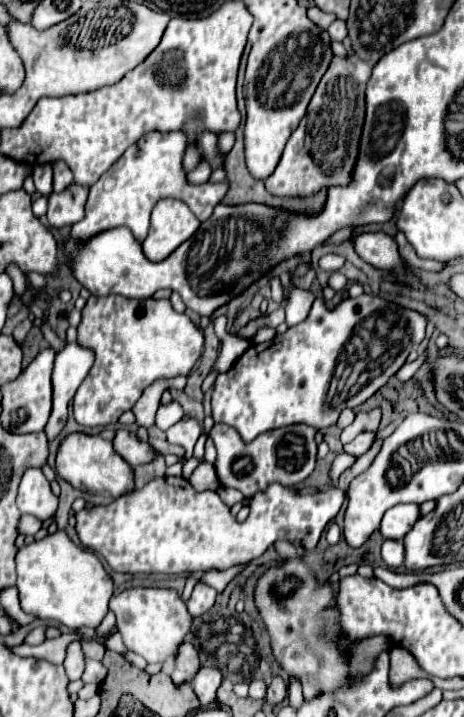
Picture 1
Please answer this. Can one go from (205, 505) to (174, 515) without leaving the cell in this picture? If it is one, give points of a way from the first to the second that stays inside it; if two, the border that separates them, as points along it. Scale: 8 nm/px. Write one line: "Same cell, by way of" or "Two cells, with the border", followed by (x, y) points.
Same cell, by way of (188, 507)

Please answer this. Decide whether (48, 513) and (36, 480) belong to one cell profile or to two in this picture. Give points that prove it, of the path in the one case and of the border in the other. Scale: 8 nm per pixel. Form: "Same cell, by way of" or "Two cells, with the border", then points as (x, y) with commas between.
Same cell, by way of (44, 496)

